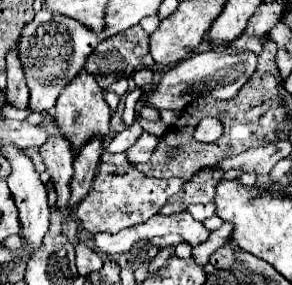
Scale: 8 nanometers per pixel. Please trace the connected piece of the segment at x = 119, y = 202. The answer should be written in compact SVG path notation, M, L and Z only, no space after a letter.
M100 163L96 179L92 181L92 191L84 195L76 211L82 211L82 227L88 233L100 233L100 231L116 233L120 229L148 221L152 215L156 215L164 207L168 197L182 191L186 183L188 181L182 177L170 177L170 179L144 177L140 171L134 169L132 163L126 163L126 165Z

